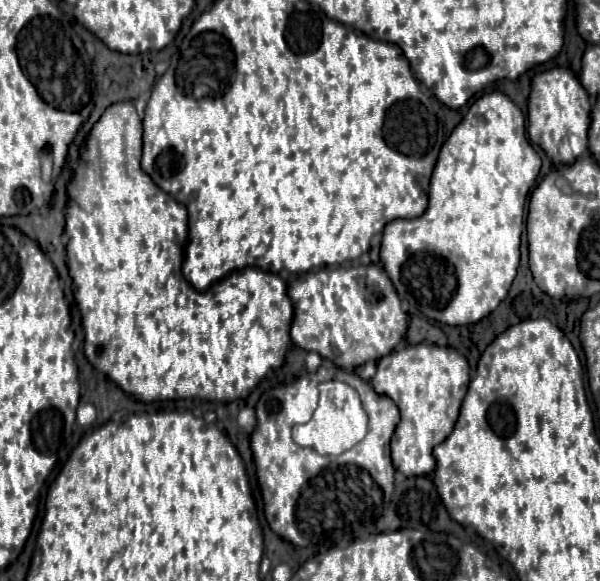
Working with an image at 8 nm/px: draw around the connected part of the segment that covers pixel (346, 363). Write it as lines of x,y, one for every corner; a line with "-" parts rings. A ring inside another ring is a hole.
353,265
335,269
315,269
299,275
289,285
289,297
295,305
295,317
291,325
291,339
305,351
315,351
323,359
333,361
341,369
355,369
367,361
379,361
381,357
395,351
405,341
409,329
409,317
401,309
401,299
391,285
391,279
379,265

